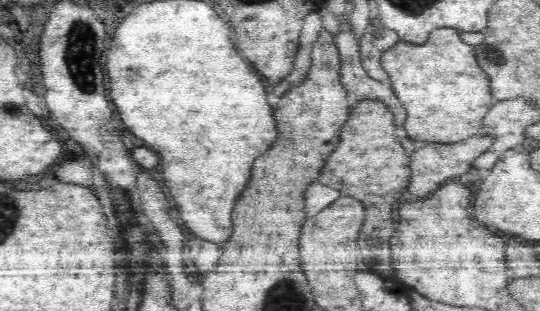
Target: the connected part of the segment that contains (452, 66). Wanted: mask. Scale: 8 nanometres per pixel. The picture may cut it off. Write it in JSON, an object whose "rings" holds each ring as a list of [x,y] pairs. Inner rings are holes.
{"rings":[[[439,27],[431,31],[428,39],[421,44],[399,40],[394,46],[383,51],[381,65],[389,72],[389,82],[407,110],[405,134],[412,140],[441,141],[443,144],[457,143],[467,136],[485,131],[483,116],[495,104],[491,90],[491,76],[477,62],[477,46],[465,42],[459,29]]]}

